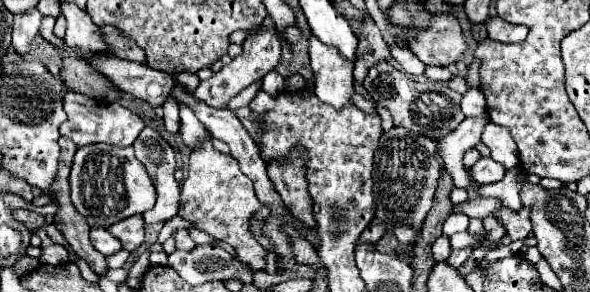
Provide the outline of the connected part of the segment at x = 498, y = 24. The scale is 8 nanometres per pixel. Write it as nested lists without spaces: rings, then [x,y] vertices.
[[[488,18],[486,22],[486,28],[488,28],[488,34],[492,36],[492,40],[496,42],[506,42],[506,44],[512,44],[512,42],[524,42],[526,40],[526,34],[528,34],[528,28],[526,26],[518,26],[518,24],[508,24],[506,20],[502,18]]]

